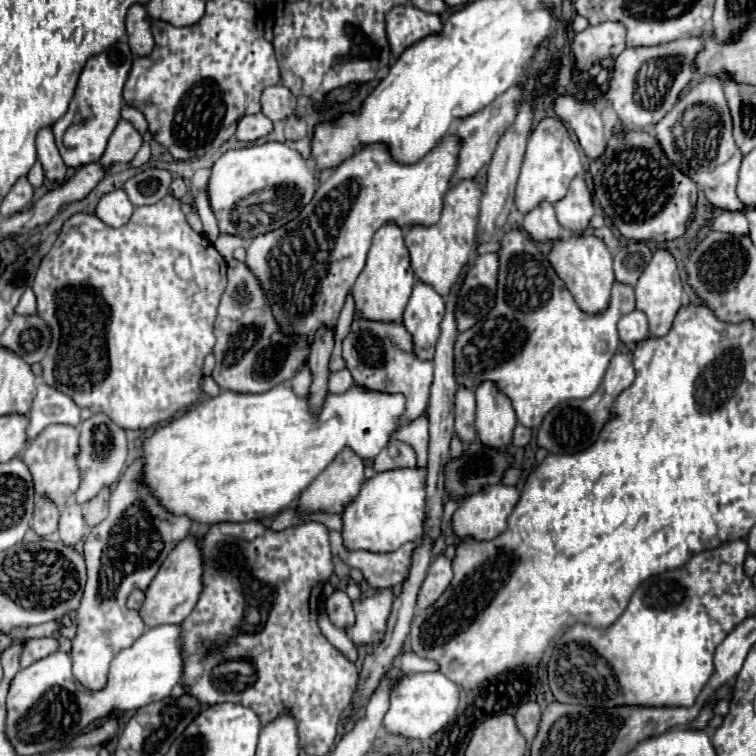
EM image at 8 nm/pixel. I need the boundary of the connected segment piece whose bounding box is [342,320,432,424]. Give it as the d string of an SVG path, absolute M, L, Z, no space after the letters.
M354 320L352 332L342 342L346 368L352 372L356 384L376 392L402 392L406 396L406 412L402 424L408 424L428 412L432 362L422 362L412 354L412 336L400 322L370 322Z

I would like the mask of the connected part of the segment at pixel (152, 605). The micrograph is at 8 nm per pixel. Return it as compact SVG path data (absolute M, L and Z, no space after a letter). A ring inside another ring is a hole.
M184 538L170 556L162 562L158 574L150 582L150 586L144 590L144 602L138 610L144 624L148 628L160 626L160 624L182 624L184 618L194 610L198 602L198 594L202 590L202 560L200 550L194 538Z

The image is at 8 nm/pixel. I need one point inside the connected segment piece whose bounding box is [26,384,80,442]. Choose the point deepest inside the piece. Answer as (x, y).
(49, 407)

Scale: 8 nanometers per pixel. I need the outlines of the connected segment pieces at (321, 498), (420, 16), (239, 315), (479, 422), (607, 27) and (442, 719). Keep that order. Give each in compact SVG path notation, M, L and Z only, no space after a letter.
M344 448L336 460L302 492L298 512L314 512L314 510L324 510L324 512L342 512L342 508L360 492L360 484L364 482L364 460L352 450Z
M412 4L394 6L390 14L386 14L386 32L392 54L398 58L410 44L442 32L442 20L438 14L422 12Z
M238 260L228 262L228 286L220 300L214 334L216 368L212 378L220 388L242 394L268 392L280 382L292 380L294 374L304 368L310 352L308 344L300 336L284 336L278 330L258 280L246 268L246 264Z
M482 382L476 388L476 406L478 406L476 408L476 430L480 432L482 444L486 444L488 448L506 448L506 446L510 446L518 420L516 420L516 412L512 408L508 396L498 392L498 388L492 382Z
M606 22L590 26L576 34L572 50L576 54L578 72L588 70L596 60L606 56L618 56L626 48L626 26L618 22Z
M442 672L408 674L398 680L390 692L390 708L384 716L384 728L396 736L426 740L448 724L458 706L458 686Z

